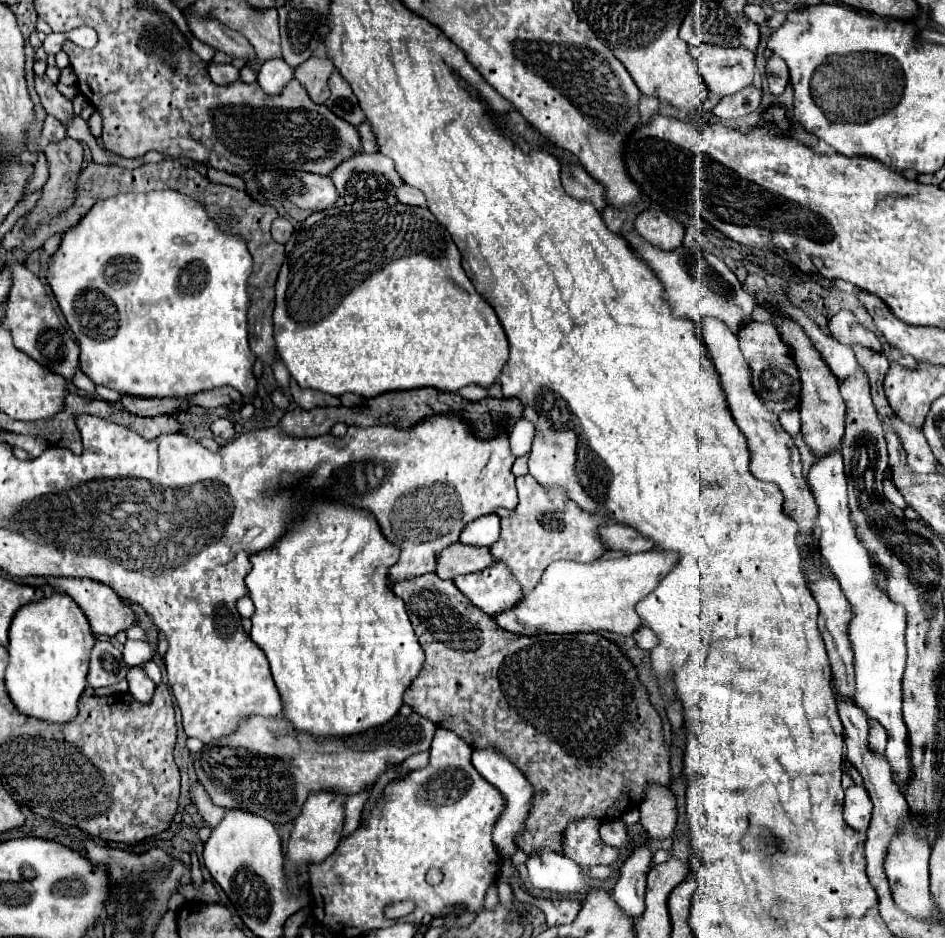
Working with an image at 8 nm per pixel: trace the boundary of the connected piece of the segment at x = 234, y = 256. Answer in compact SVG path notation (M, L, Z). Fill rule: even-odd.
M172 190L146 192L146 194L116 194L106 200L98 200L86 216L80 218L76 226L62 234L62 242L58 250L50 256L48 262L48 284L56 296L56 302L74 332L80 344L80 368L94 382L104 384L118 392L128 392L132 396L144 398L184 398L188 394L196 394L202 390L212 390L218 386L232 386L242 396L252 396L256 392L256 378L252 374L252 366L256 356L248 346L248 274L252 272L252 256L240 238L228 238L216 230L216 224L208 218L204 206L192 202L192 198L184 194L176 194Z

